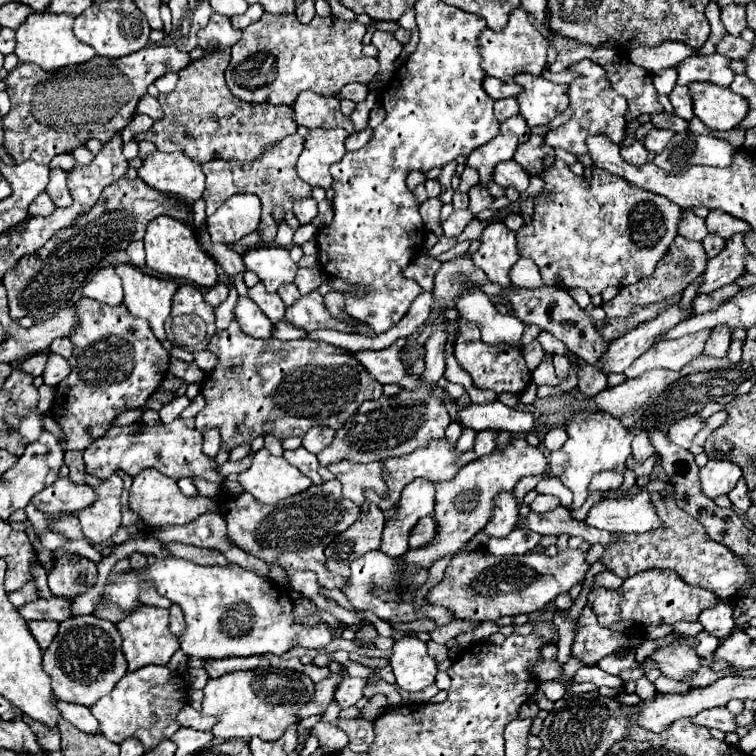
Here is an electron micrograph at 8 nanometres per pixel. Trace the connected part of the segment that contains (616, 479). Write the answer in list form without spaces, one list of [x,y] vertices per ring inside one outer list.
[[[602,471],[596,473],[588,485],[588,495],[592,495],[594,491],[616,491],[622,485],[624,477],[616,471]]]

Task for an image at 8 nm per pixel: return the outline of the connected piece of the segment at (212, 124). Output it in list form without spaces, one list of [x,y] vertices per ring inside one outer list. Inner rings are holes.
[[[230,49],[204,55],[180,71],[176,89],[170,95],[160,95],[158,101],[164,109],[164,119],[154,123],[148,133],[140,133],[136,141],[148,139],[158,151],[182,151],[196,163],[212,159],[232,159],[248,163],[258,159],[266,145],[296,133],[298,125],[292,119],[288,105],[248,105],[236,99],[224,81],[224,71],[230,63]]]

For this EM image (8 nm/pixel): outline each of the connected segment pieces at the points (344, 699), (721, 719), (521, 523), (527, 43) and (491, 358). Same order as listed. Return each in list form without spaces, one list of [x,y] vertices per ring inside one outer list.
[[[346,677],[338,683],[336,687],[336,695],[334,701],[340,709],[352,707],[356,705],[356,701],[362,697],[362,691],[366,687],[366,679],[354,679],[354,677]]]
[[[714,707],[714,709],[700,711],[698,715],[690,717],[690,721],[694,725],[702,725],[702,727],[708,727],[708,729],[720,729],[720,731],[726,731],[726,733],[736,729],[734,715],[726,707]]]
[[[558,507],[556,511],[548,511],[548,513],[534,513],[530,511],[526,517],[520,517],[516,527],[524,527],[530,529],[538,535],[578,535],[588,543],[602,543],[604,547],[610,545],[614,539],[622,537],[620,533],[608,533],[608,531],[600,531],[600,529],[592,529],[582,521],[572,519],[570,511],[566,507]]]
[[[522,9],[512,11],[508,25],[502,31],[492,31],[492,29],[484,29],[480,33],[480,55],[482,55],[482,69],[486,71],[486,75],[496,77],[504,83],[512,83],[516,73],[532,73],[532,75],[542,75],[544,65],[546,65],[546,39],[530,25],[528,21],[528,13],[524,13]]]
[[[460,319],[458,335],[454,341],[454,357],[464,371],[470,373],[474,387],[490,389],[494,393],[514,393],[520,395],[530,383],[530,371],[526,369],[522,349],[512,345],[486,345],[480,339],[480,331],[474,323]]]

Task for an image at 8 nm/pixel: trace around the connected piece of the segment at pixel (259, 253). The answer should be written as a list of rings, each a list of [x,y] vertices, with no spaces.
[[[266,245],[252,247],[242,255],[242,261],[248,271],[256,273],[268,291],[276,291],[284,283],[292,283],[298,271],[298,265],[290,259],[288,249]]]

